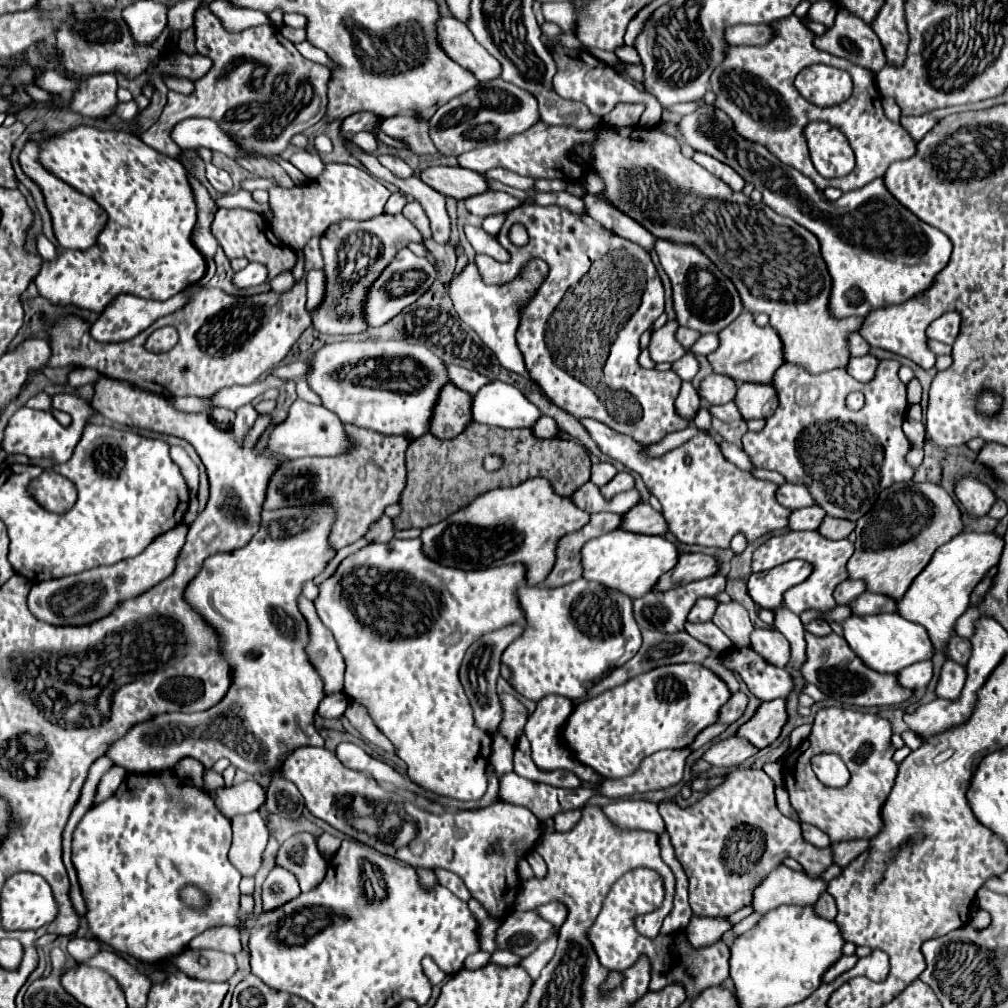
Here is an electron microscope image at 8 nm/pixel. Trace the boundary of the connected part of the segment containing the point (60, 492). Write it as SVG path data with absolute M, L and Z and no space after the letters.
M31 460L31 462L43 466L45 472L37 480L33 480L33 484L29 484L29 494L37 504L41 504L41 508L49 512L65 514L77 500L75 484L55 472L49 472L47 470L51 468L49 460Z

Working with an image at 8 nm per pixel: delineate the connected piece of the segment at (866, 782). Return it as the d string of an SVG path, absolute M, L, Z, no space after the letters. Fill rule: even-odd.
M841 706L819 708L811 734L781 760L785 788L791 796L791 806L803 822L821 828L831 842L851 838L873 838L881 830L881 806L893 788L897 764L893 762L891 722L879 714L849 710ZM821 750L837 752L851 772L851 780L843 788L825 786L811 770L811 756Z

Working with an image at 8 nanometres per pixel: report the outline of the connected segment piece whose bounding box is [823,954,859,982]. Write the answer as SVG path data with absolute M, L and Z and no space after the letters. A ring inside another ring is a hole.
M843 955L839 960L837 960L837 964L833 964L833 970L829 970L829 974L825 974L825 978L823 978L823 982L831 982L831 980L835 980L837 976L841 976L843 972L847 972L847 970L851 970L855 964L857 964L858 957L854 955Z

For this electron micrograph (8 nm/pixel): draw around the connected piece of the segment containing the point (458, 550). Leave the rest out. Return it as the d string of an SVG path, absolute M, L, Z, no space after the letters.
M533 478L515 488L497 488L497 490L489 490L485 494L475 496L473 502L465 504L463 508L453 512L449 518L445 518L429 528L423 528L419 538L423 542L425 556L429 556L429 560L433 560L437 564L445 564L451 568L461 568L461 570L485 570L485 568L493 568L493 566L521 562L527 568L525 584L537 586L537 584L545 582L545 578L549 576L549 572L555 564L557 540L569 532L575 532L577 528L585 526L587 522L589 522L587 512L579 510L571 500L557 496L545 478Z

